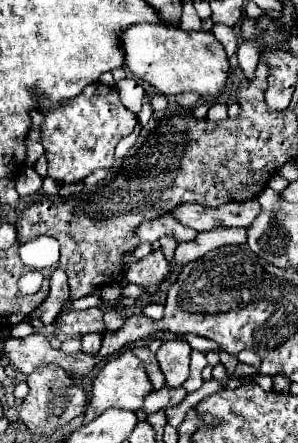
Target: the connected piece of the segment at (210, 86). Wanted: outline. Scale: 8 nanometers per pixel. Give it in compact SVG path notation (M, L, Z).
M133 24L119 36L129 72L153 86L159 94L175 96L193 90L201 96L215 98L227 80L229 58L213 32L185 32L179 26L165 24Z

